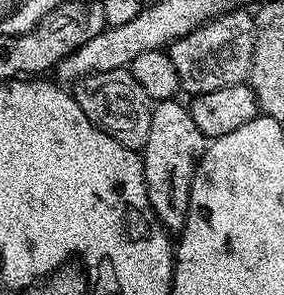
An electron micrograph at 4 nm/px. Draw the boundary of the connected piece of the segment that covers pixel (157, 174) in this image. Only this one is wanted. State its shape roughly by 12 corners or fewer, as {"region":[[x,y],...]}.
{"region":[[175,98],[152,107],[141,149],[149,202],[185,226],[205,138]]}

